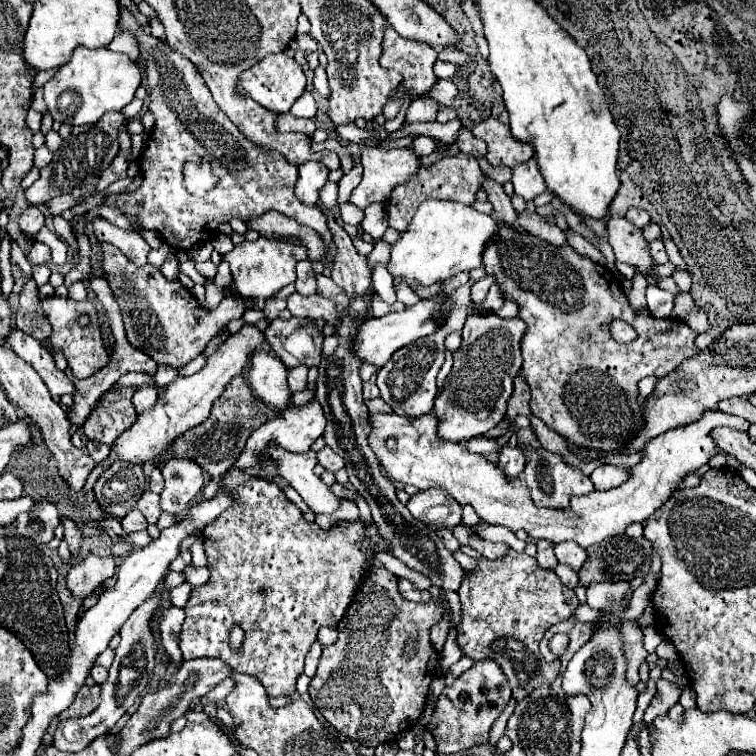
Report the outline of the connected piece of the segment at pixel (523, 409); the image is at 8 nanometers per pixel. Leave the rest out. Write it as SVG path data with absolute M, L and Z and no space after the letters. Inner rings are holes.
M518 372L516 378L514 378L514 392L508 398L508 416L510 418L516 416L516 414L530 416L528 402L530 402L530 388L528 388L528 382L524 380L522 372Z

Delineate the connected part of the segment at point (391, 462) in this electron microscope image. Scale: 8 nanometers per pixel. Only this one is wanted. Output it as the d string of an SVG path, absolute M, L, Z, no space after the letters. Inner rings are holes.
M706 410L698 420L672 428L652 438L642 450L642 460L632 466L628 480L608 492L590 492L588 496L572 496L570 508L538 508L532 498L528 484L520 478L508 478L496 462L486 460L482 454L472 454L462 442L446 442L438 436L438 418L430 412L416 420L406 420L398 414L372 414L370 418L370 446L376 454L382 470L392 480L412 484L418 490L440 488L460 506L470 504L476 514L488 524L500 524L510 530L526 530L528 536L540 540L546 538L554 544L574 540L582 548L588 548L604 538L624 534L630 522L644 522L656 512L676 490L678 484L694 474L700 466L708 464L718 454L718 446L712 438L712 430L728 426L734 430L748 430L750 422L738 416L724 414L720 410ZM396 436L396 452L386 448L386 440Z

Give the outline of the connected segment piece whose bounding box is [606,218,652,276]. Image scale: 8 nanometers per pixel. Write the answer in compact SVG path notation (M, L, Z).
M610 218L606 222L606 238L614 248L616 260L640 268L644 276L650 274L652 260L648 258L646 240L636 226L632 226L626 218Z

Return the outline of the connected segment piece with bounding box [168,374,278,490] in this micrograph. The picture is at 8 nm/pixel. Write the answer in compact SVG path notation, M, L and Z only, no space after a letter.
M240 374L224 390L224 394L214 402L212 412L204 422L200 422L198 426L186 430L184 434L180 434L178 438L172 440L172 444L168 446L168 452L172 454L170 458L190 458L190 460L194 460L204 472L210 474L208 486L212 490L218 490L220 478L232 468L232 464L238 460L240 452L244 450L248 434L252 434L258 426L262 426L266 420L276 418L276 416L278 414L274 410L270 410L266 404L254 400L254 394L252 394L252 388L246 382L246 376Z

